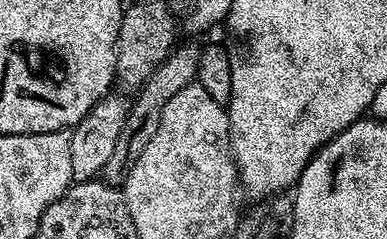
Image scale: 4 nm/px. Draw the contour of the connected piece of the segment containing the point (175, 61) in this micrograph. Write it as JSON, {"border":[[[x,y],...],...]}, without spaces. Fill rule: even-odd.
{"border":[[[181,41],[169,52],[166,60],[162,60],[162,64],[156,67],[154,73],[148,77],[148,81],[140,87],[135,95],[136,102],[134,98],[134,101],[129,105],[128,123],[124,126],[122,136],[118,136],[118,148],[114,148],[114,156],[110,156],[102,175],[103,181],[109,182],[111,186],[119,187],[123,183],[130,160],[137,158],[142,152],[142,148],[146,148],[146,144],[150,144],[150,136],[154,136],[154,132],[162,120],[162,108],[166,108],[166,100],[171,100],[177,92],[182,92],[182,88],[196,82],[201,47],[195,46],[195,41],[184,41]]]}

